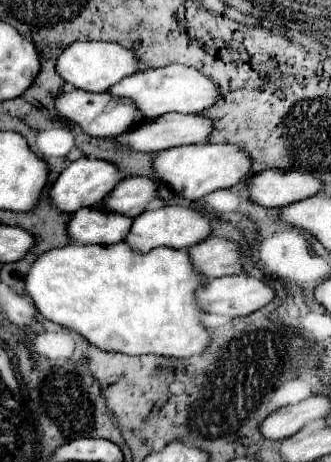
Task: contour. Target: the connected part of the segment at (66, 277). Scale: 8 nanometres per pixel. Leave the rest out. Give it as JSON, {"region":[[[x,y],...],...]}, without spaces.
{"region":[[[124,241],[108,247],[70,243],[62,249],[42,253],[32,263],[26,275],[26,293],[34,299],[38,311],[46,319],[78,331],[102,351],[124,355],[152,353],[188,359],[204,353],[212,341],[208,327],[202,323],[204,311],[196,307],[196,287],[204,281],[206,279],[200,279],[200,275],[192,271],[188,255],[184,255],[184,251],[172,251],[170,247],[158,247],[156,251],[148,251],[148,255],[136,255]]]}

